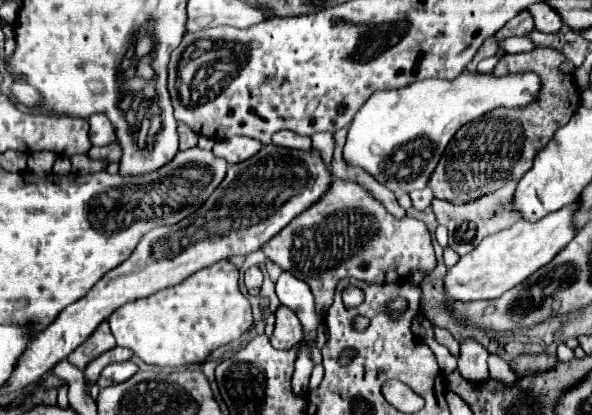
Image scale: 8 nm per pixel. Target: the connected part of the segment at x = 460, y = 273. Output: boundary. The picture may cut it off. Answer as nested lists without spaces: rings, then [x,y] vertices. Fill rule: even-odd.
[[[570,204],[538,222],[520,220],[514,226],[484,238],[472,252],[460,256],[458,264],[448,268],[444,274],[444,292],[450,300],[472,302],[472,300],[492,300],[502,296],[506,290],[514,288],[538,268],[546,266],[576,234],[572,226],[572,214],[576,204]]]

